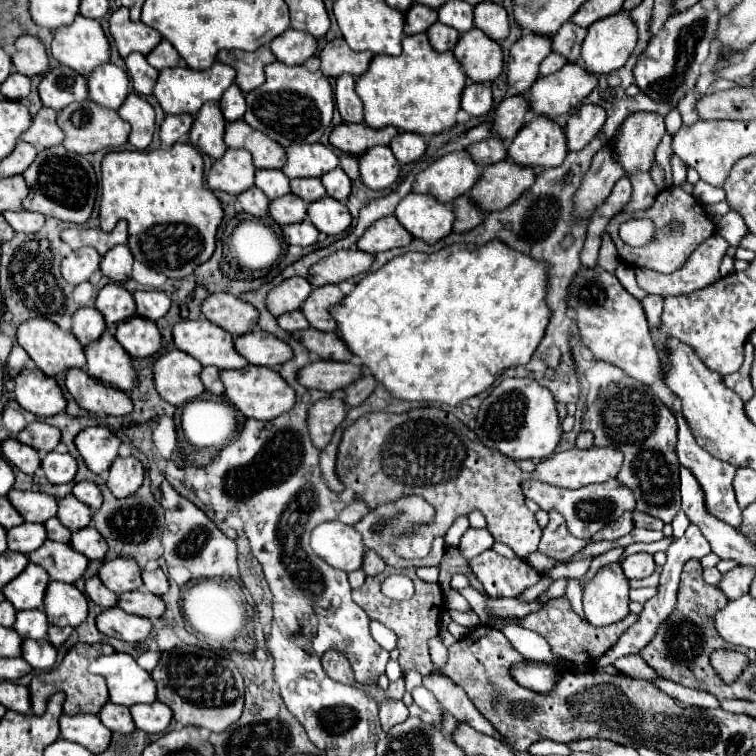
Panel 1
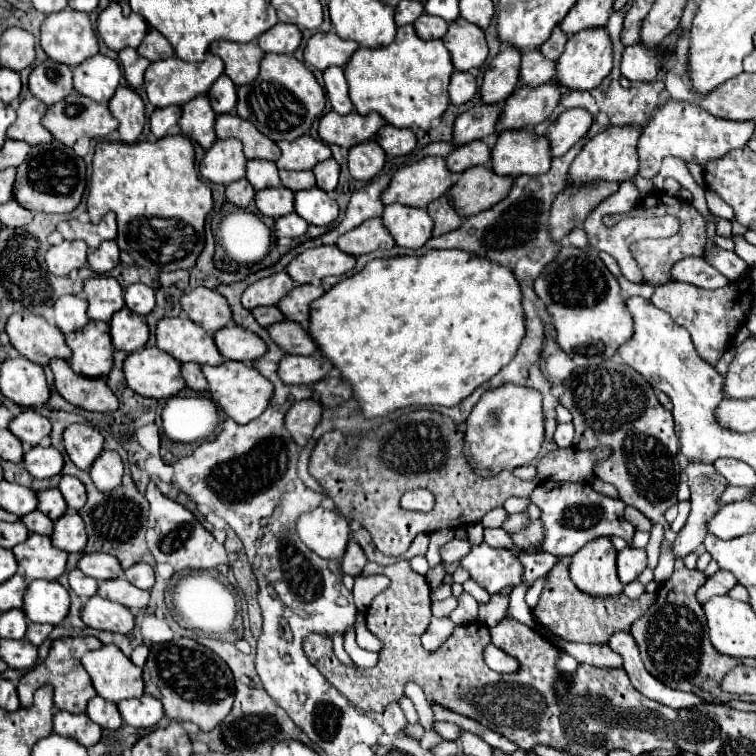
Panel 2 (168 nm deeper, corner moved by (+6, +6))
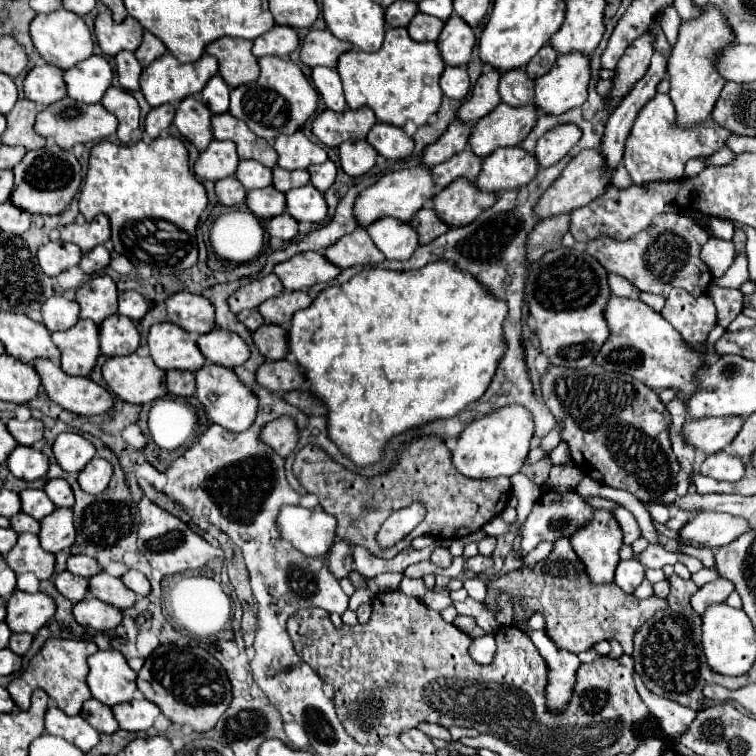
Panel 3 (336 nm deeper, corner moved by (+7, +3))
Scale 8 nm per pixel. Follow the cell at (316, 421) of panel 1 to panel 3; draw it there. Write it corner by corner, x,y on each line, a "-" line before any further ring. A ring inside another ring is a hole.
281,416
263,428
261,440
265,444
273,446
273,450
277,450
277,454
287,458
297,448
299,428
291,416

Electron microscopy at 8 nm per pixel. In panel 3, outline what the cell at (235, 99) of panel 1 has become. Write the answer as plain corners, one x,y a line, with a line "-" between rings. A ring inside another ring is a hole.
215,74
205,84
205,90
201,92
201,100
209,106
209,110
213,114
229,112
229,86
225,84
225,80
219,74

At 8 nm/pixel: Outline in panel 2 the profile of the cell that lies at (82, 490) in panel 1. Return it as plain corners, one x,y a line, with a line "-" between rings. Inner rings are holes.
62,477
62,481
60,481
60,485
58,485
58,489
62,491
62,495
64,495
64,499
66,499
66,507
68,507
68,511
78,511
78,509
82,509
82,505
86,503
86,489
84,489
84,485
82,485
82,481
80,479
76,479
76,477

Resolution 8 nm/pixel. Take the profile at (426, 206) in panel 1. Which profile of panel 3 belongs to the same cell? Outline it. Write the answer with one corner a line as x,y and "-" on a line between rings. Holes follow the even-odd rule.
379,218
367,226
367,232
387,260
407,260
419,246
417,230
397,218

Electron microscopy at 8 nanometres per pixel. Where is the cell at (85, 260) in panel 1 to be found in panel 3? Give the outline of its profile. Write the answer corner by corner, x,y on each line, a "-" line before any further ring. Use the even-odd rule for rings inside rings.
47,242
45,246
39,248
37,258
39,264
43,268
45,274
49,276
59,276
63,270
77,266
81,260
81,248
75,244
67,244
67,242

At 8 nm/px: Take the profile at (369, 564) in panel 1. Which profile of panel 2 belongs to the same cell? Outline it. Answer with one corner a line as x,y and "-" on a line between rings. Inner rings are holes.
348,541
348,547
346,547
346,553
342,557
342,571
356,577
362,573
364,565
366,565
366,555
362,553
362,549
358,547
358,543
354,541

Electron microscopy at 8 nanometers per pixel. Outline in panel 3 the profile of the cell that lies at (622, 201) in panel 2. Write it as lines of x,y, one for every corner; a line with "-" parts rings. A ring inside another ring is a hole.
656,93
655,97
643,106
643,110
639,112
633,124
633,130
625,144
623,164
629,176
633,178
633,184
637,186
653,182
653,180
669,182
683,176
683,168
687,160
699,158
699,156
711,156
717,150
725,148
725,142
729,140
729,136
733,136
733,132
719,126
713,120
699,122
691,128
681,128
677,124
677,112
669,95

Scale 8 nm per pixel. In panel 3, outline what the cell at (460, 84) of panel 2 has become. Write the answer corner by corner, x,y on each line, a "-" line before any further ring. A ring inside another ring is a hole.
447,66
441,76
441,90
447,98
465,100
469,94
469,76
465,68

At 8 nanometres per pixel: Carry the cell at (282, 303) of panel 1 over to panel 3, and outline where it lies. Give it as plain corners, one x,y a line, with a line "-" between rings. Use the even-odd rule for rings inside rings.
269,274
265,278
253,280
247,286
239,288
231,298
229,298
229,308
233,312
241,312
245,308
257,308
261,306
267,298
279,296
283,292
283,284
275,274

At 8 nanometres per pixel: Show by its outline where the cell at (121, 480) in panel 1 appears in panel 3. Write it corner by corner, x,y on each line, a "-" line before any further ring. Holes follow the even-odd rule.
95,456
81,472
79,472
79,486
89,494
101,494
113,478
113,466
109,460

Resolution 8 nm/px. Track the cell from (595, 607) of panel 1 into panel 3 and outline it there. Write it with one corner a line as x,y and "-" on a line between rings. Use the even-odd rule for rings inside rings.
599,510
585,530
573,534
571,546
585,564
585,572
593,584
613,582
619,564
619,548
623,546
623,532
613,512

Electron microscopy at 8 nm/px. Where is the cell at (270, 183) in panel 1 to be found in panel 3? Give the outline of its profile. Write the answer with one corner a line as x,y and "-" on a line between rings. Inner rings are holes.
241,160
235,176
245,186
245,190
273,186
273,174
271,174
271,170
265,168
265,166
261,166
255,160

